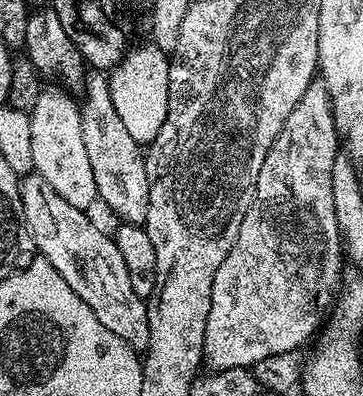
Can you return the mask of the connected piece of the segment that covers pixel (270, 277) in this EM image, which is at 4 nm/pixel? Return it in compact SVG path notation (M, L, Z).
M315 80L308 87L307 93L300 99L291 115L284 123L279 137L267 150L267 162L263 162L263 170L259 170L259 182L255 190L255 198L247 210L247 218L243 218L243 226L239 226L239 238L235 238L235 246L231 246L231 254L223 258L223 266L219 266L215 274L215 282L211 288L211 314L207 314L207 334L205 335L205 355L203 357L210 369L221 371L227 368L249 368L250 365L263 362L263 358L271 358L275 354L298 351L303 344L322 327L329 309L343 286L343 246L345 247L338 218L335 214L333 180L337 173L337 154L341 147L341 132L334 119L332 96L329 87L323 80Z

